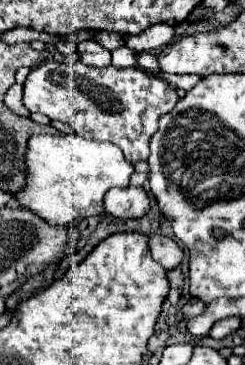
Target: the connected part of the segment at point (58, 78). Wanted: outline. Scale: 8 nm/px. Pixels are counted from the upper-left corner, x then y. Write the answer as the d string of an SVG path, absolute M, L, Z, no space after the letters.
M43 61L41 65L31 69L23 87L25 87L23 103L31 111L30 118L33 121L43 125L49 124L50 119L69 123L75 129L75 133L83 139L109 141L109 143L117 145L123 151L123 155L129 163L147 161L149 139L159 129L159 117L169 113L175 107L175 103L179 101L177 91L165 79L149 77L137 67L117 69L117 67L111 65L111 67L105 67L105 69L93 69L93 67L85 65L83 61L77 61L75 65L57 63L57 61Z

